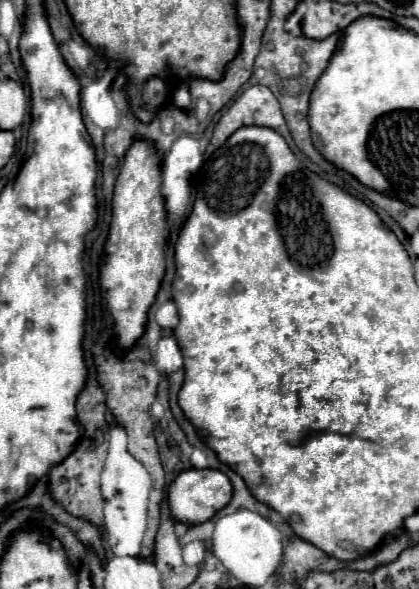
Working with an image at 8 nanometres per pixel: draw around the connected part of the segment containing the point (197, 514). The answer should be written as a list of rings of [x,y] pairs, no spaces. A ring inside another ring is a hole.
[[[188,469],[182,471],[168,489],[168,503],[170,513],[176,521],[184,525],[200,525],[210,521],[220,509],[224,509],[232,499],[232,485],[222,471],[214,469]]]

